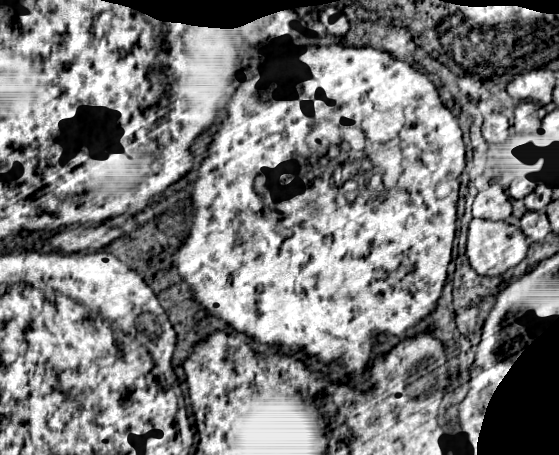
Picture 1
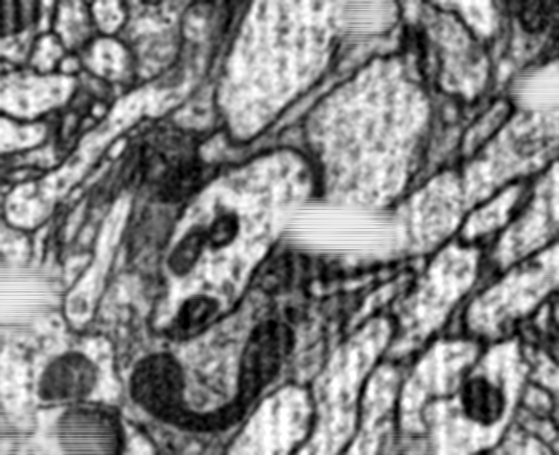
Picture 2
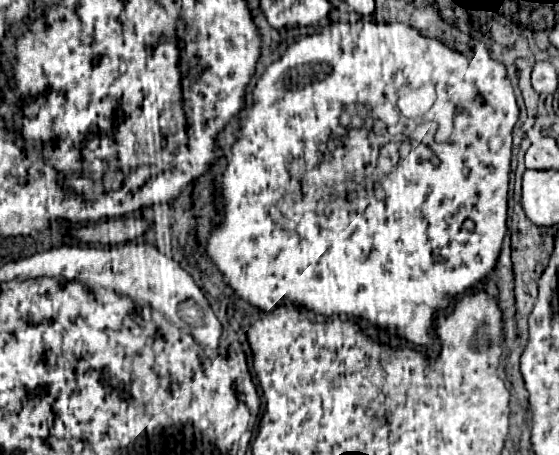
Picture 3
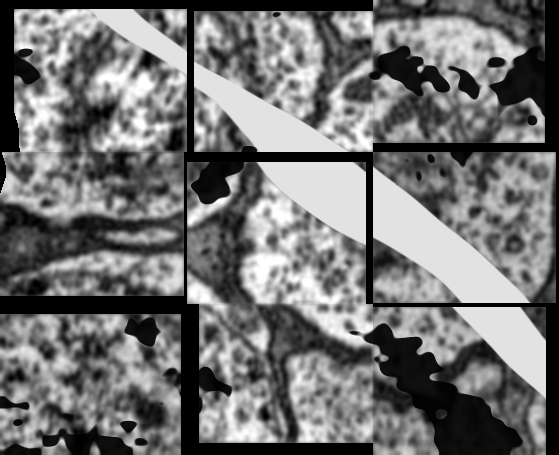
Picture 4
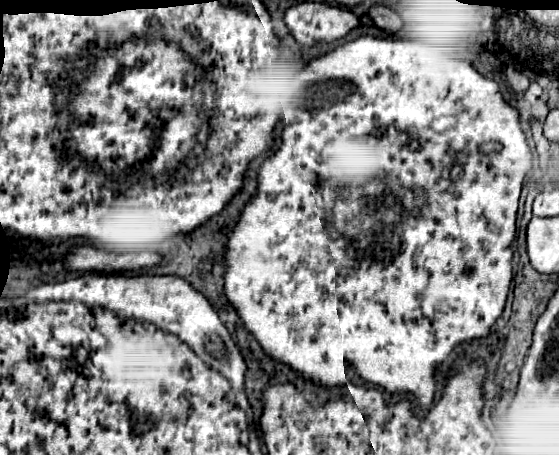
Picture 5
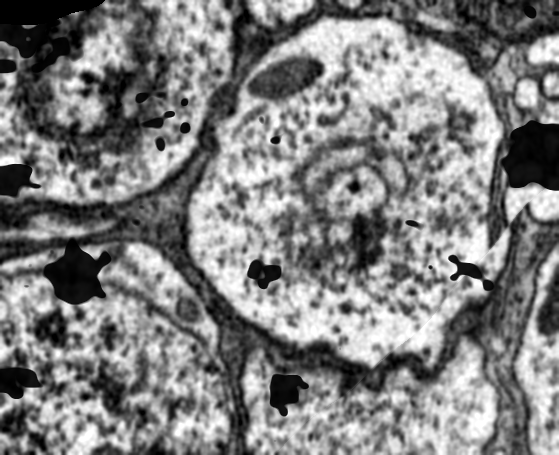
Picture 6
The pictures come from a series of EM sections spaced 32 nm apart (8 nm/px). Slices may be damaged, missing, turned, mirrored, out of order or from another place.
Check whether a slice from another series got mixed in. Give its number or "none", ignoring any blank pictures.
2

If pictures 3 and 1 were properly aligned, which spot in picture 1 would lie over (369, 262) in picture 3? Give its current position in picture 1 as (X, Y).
(311, 301)

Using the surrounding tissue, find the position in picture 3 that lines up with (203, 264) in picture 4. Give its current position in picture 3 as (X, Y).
(166, 239)

